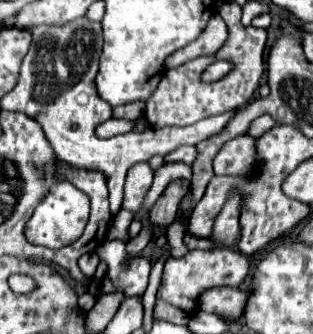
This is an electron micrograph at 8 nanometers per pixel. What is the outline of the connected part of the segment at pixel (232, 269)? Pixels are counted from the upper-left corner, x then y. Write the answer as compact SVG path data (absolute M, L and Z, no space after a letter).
M216 245L214 249L208 251L188 251L184 257L174 259L168 257L164 263L164 273L162 281L158 287L158 299L170 301L176 307L182 307L186 311L198 311L198 297L204 289L216 287L216 285L228 285L228 287L238 287L246 275L248 275L248 259L236 249L228 249L222 245Z

